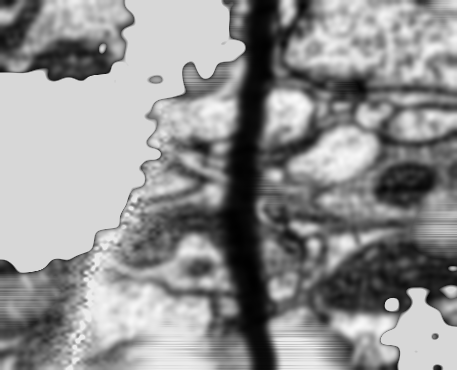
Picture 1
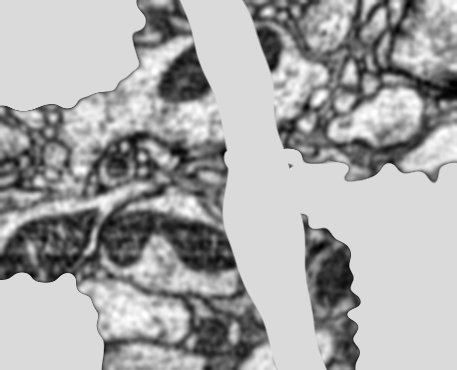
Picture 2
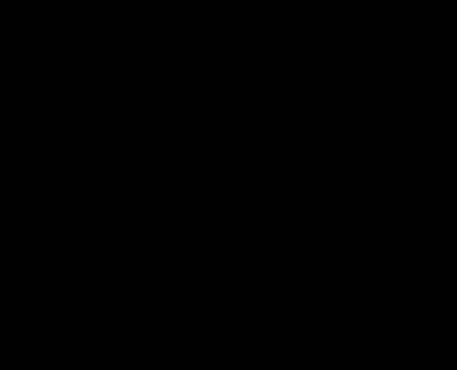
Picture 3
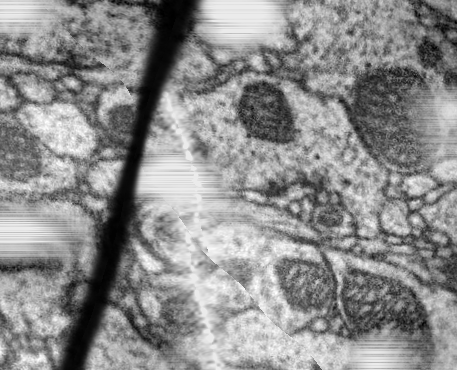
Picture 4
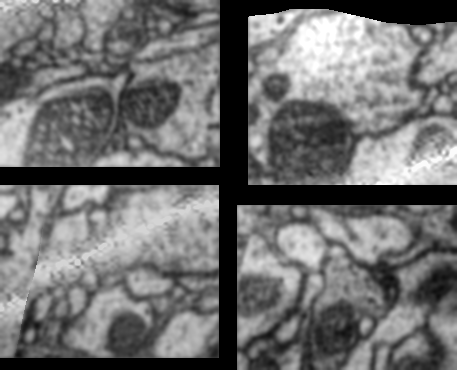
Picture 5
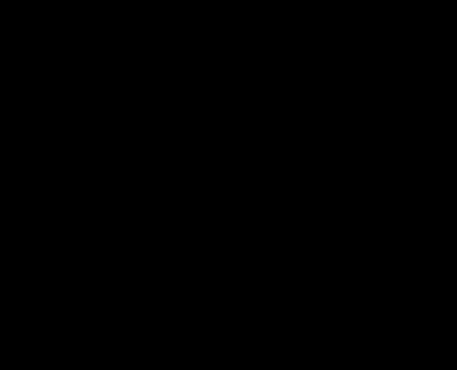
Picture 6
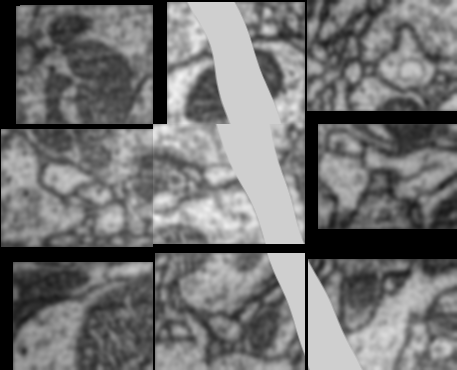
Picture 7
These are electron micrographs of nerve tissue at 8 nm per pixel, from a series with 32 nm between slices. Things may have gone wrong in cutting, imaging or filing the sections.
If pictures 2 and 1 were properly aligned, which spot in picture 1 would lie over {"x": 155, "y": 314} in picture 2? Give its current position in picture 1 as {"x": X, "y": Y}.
{"x": 170, "y": 316}

